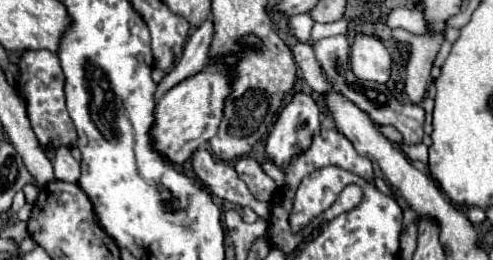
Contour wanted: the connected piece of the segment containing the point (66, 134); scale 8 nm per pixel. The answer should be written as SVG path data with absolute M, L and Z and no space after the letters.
M28 50L22 54L20 60L20 78L18 78L18 92L26 102L28 118L38 142L46 150L56 150L58 146L74 146L78 136L72 120L66 112L66 98L64 98L64 74L58 62L58 56L48 50Z

